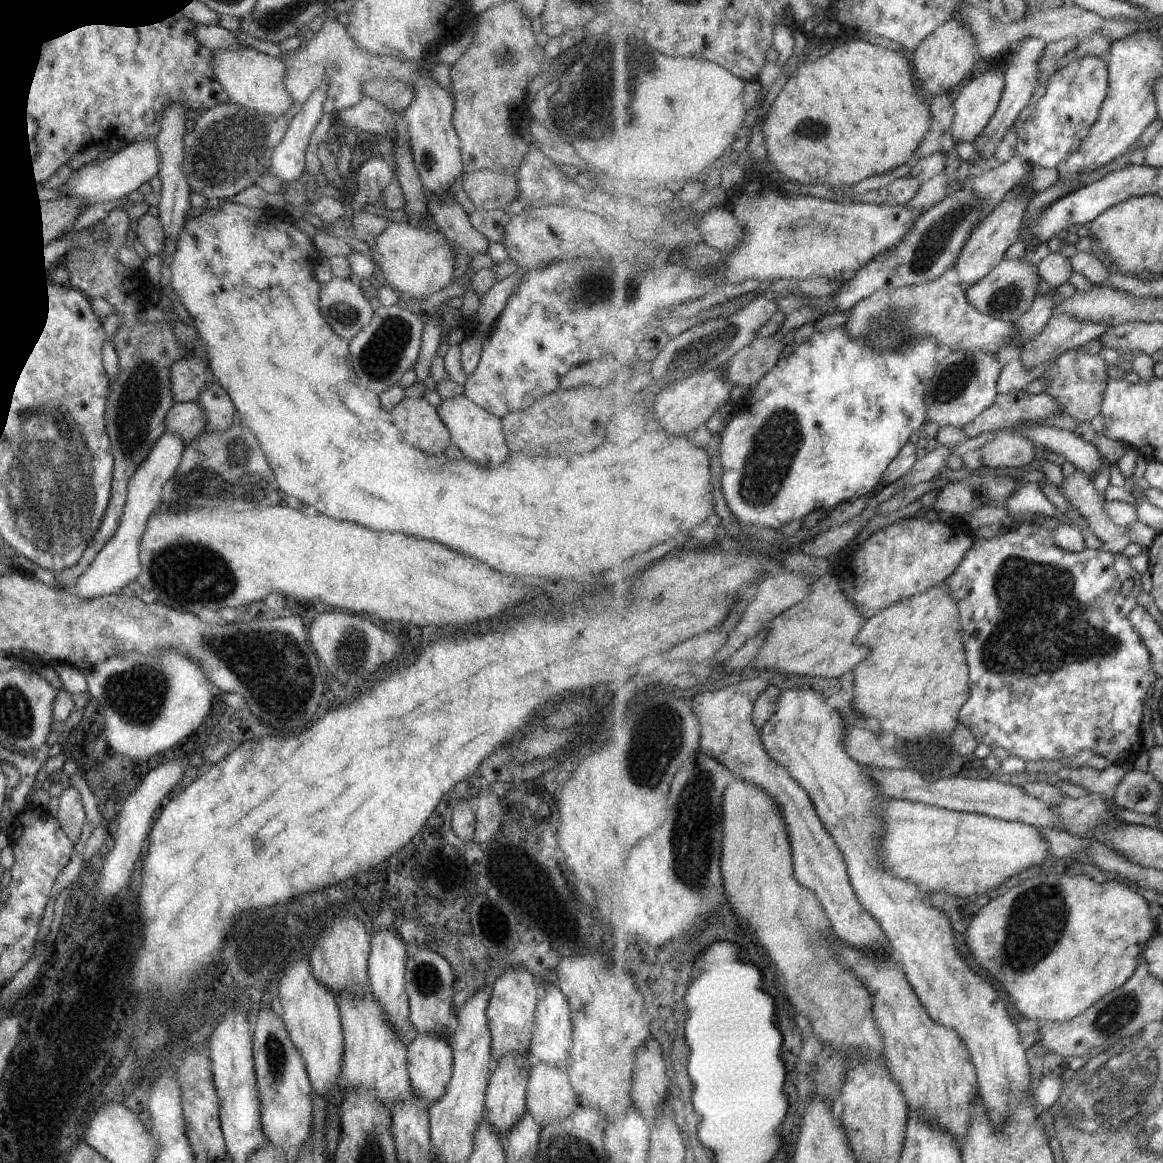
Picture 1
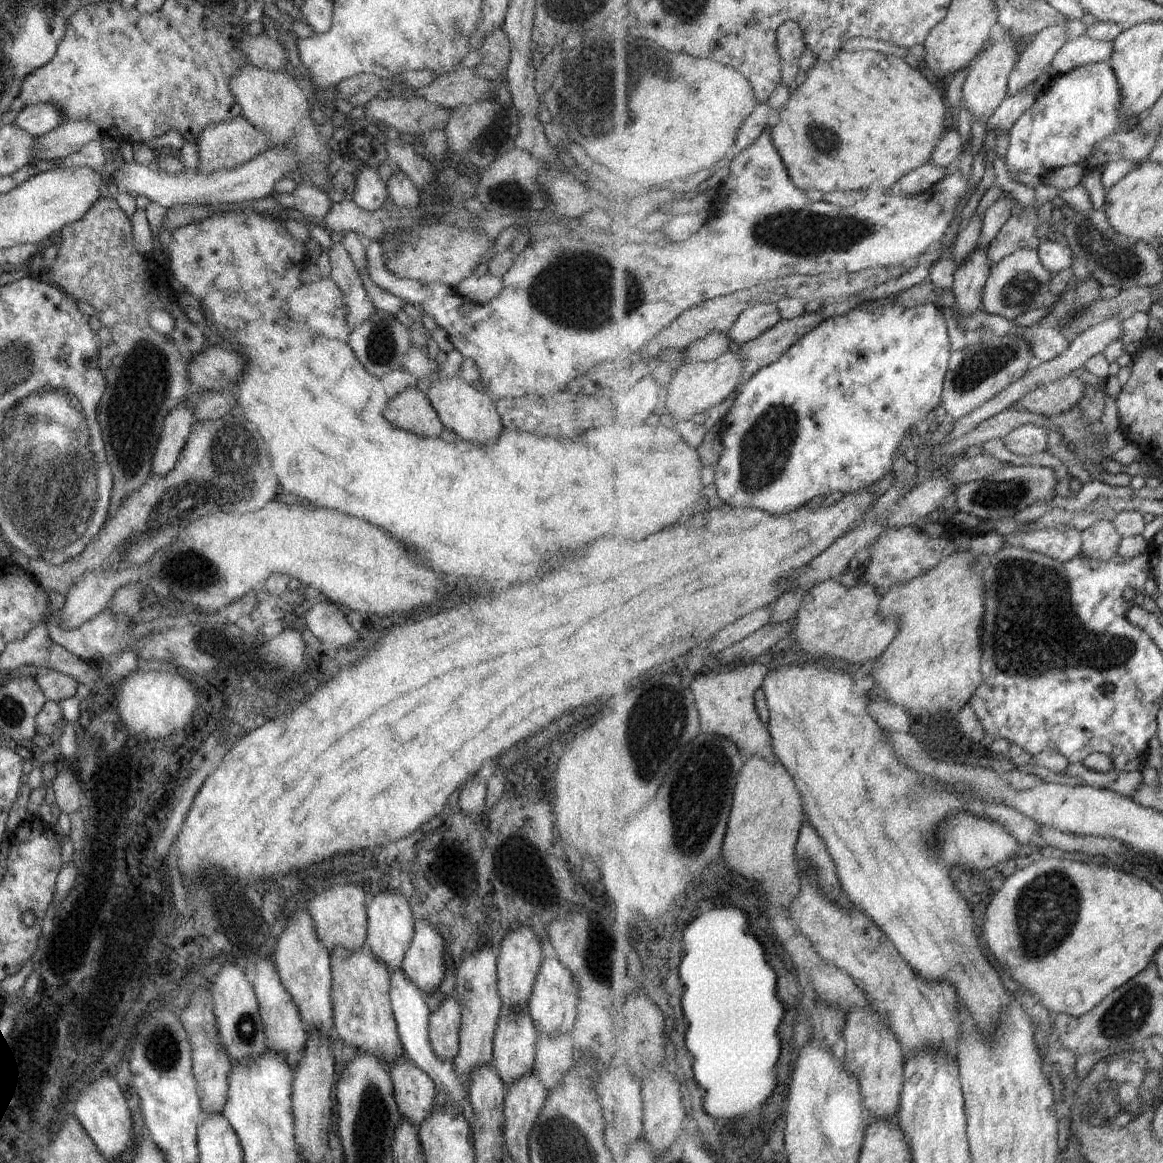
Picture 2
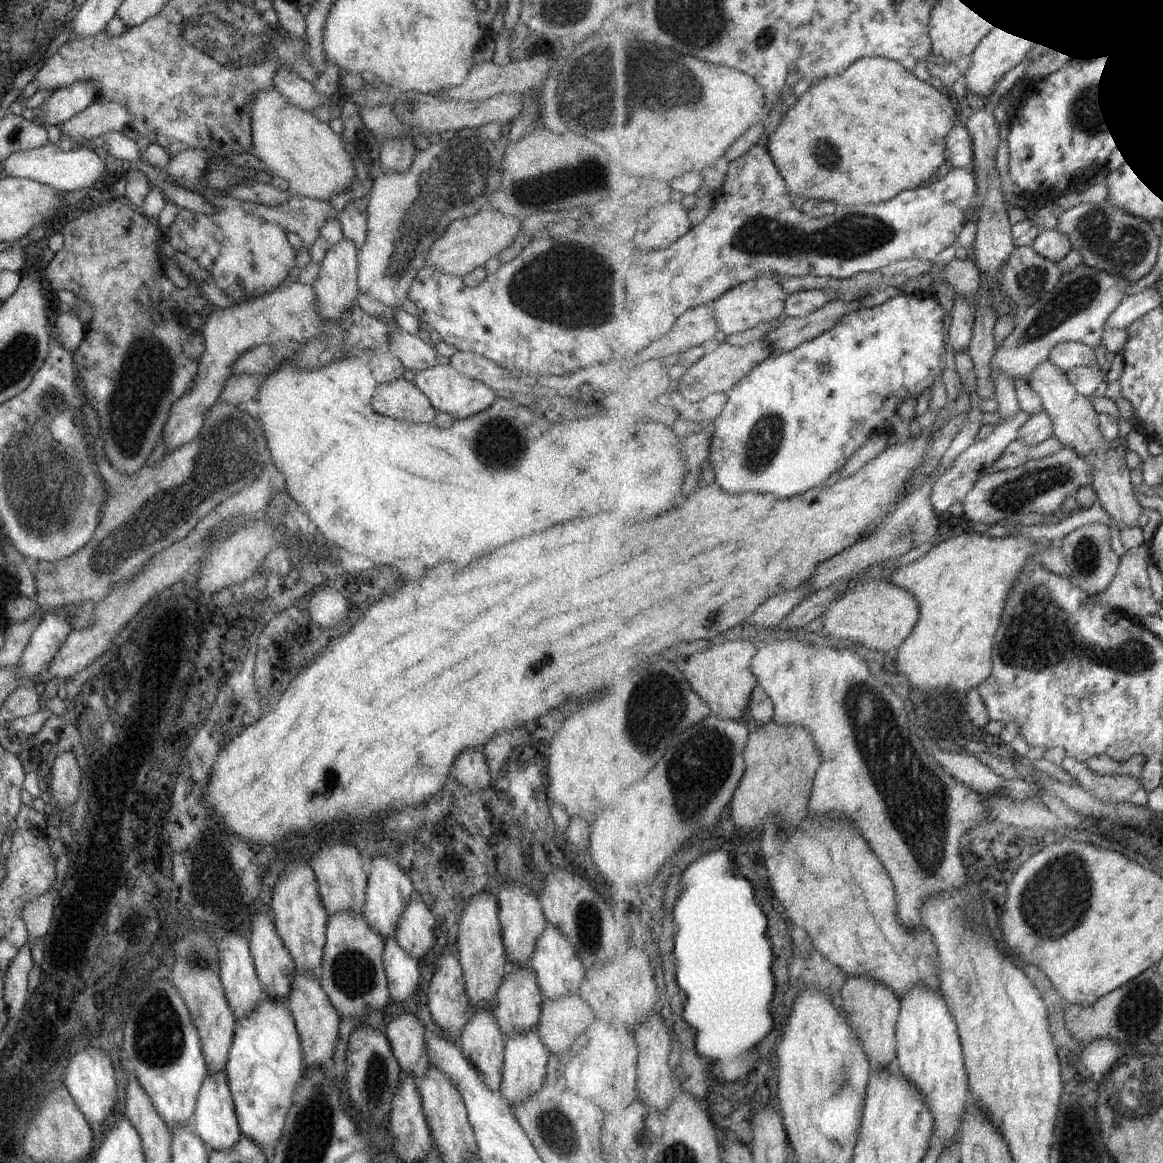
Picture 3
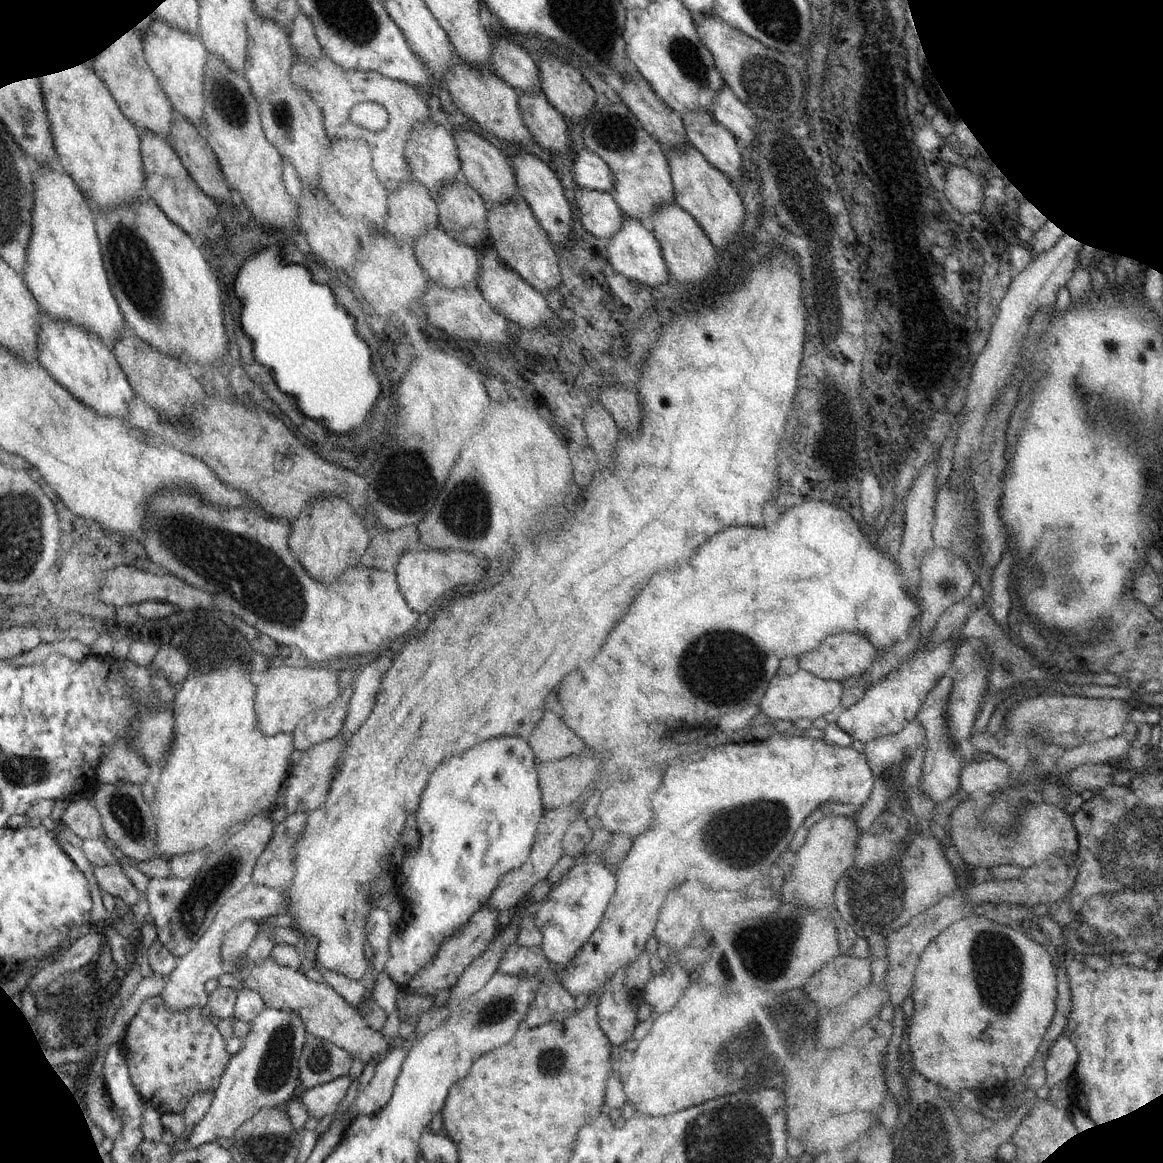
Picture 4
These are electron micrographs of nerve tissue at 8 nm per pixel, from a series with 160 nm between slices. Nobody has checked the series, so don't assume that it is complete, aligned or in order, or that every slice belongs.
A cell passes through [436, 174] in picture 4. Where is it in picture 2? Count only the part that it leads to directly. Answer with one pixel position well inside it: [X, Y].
[524, 1098]

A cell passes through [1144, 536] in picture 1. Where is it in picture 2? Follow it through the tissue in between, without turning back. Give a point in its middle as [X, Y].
[1101, 542]

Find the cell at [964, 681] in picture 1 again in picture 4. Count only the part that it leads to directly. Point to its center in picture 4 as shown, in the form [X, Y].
[220, 770]

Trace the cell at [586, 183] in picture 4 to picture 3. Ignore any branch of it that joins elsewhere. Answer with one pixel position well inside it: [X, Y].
[402, 975]

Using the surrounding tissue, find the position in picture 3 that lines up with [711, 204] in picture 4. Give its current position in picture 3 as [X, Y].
[294, 858]

